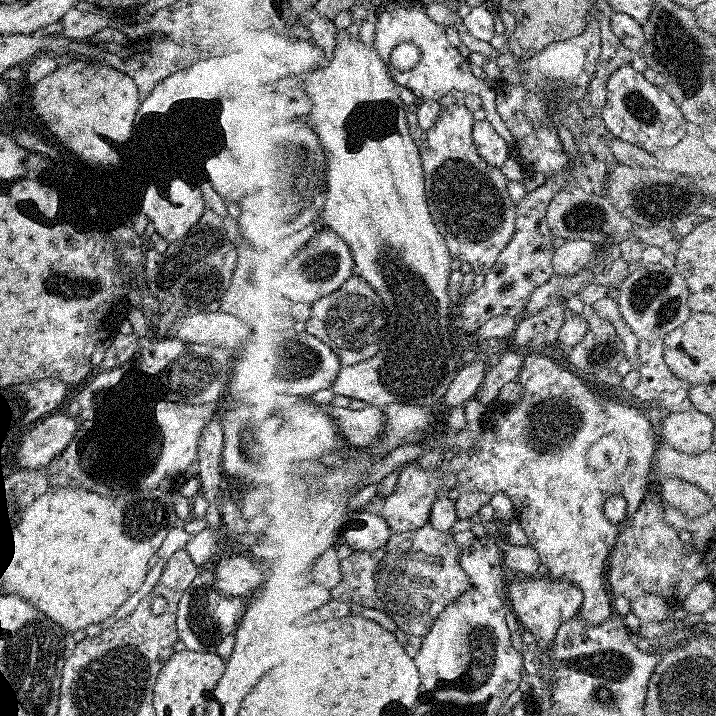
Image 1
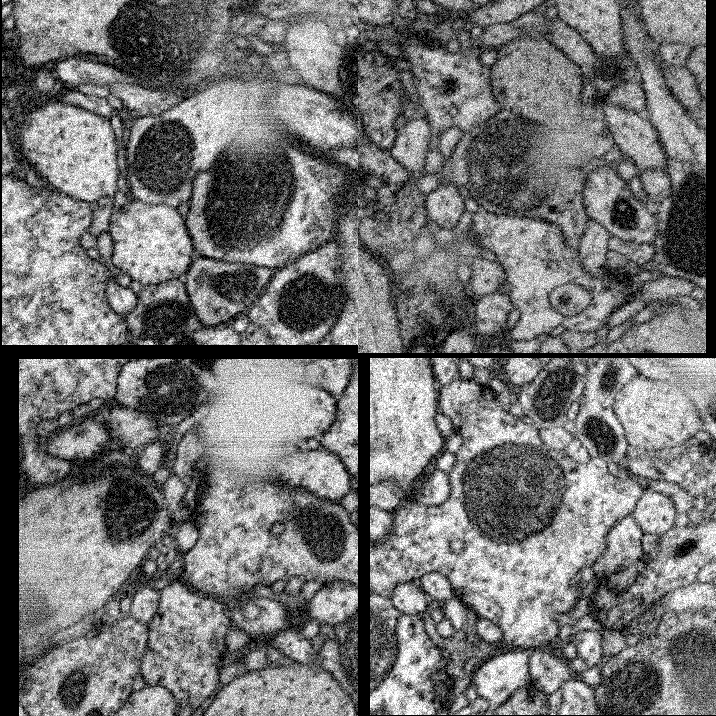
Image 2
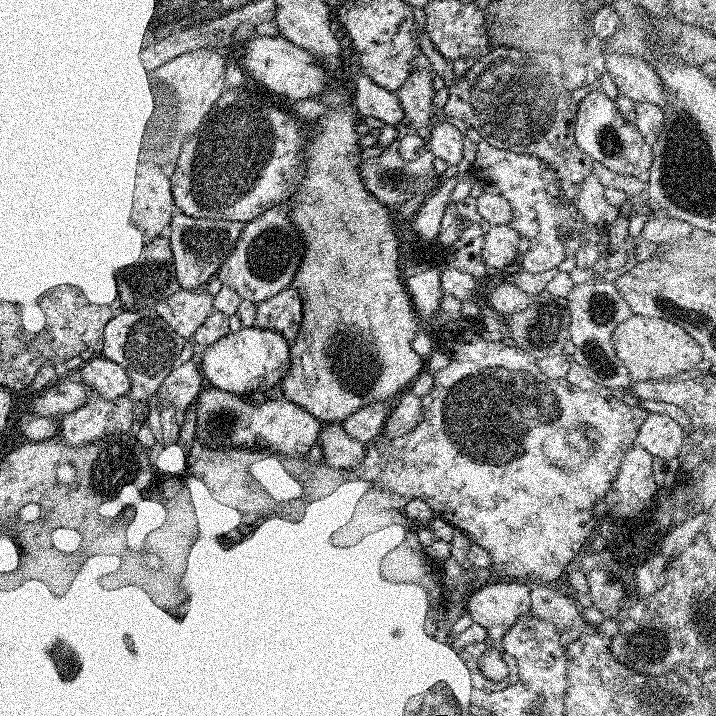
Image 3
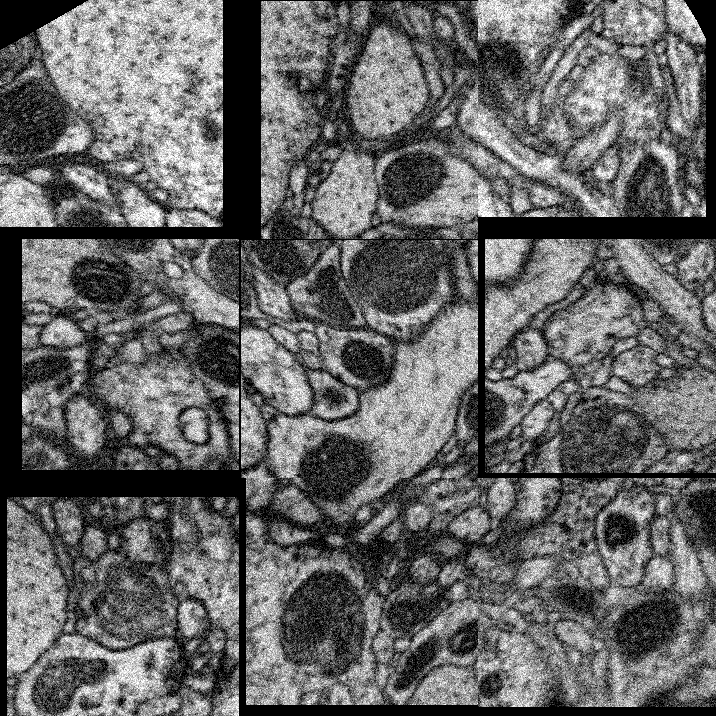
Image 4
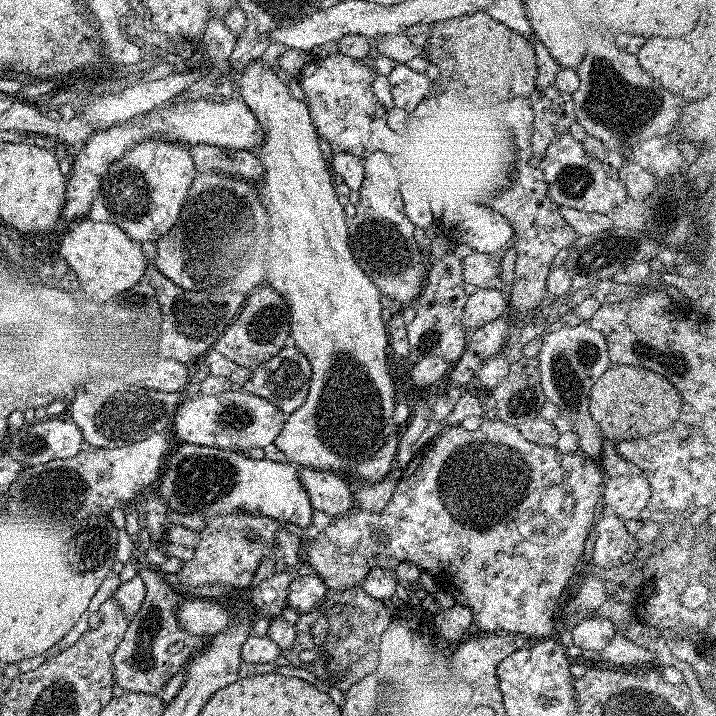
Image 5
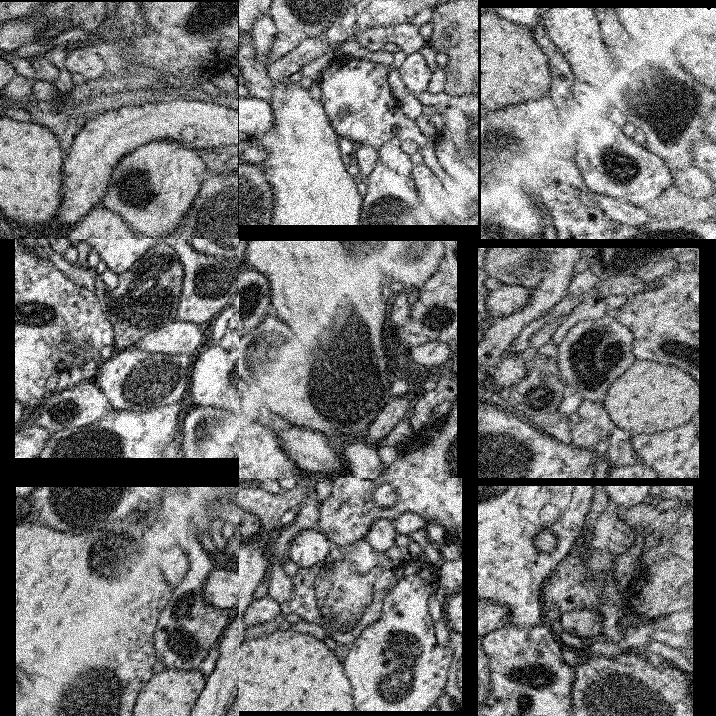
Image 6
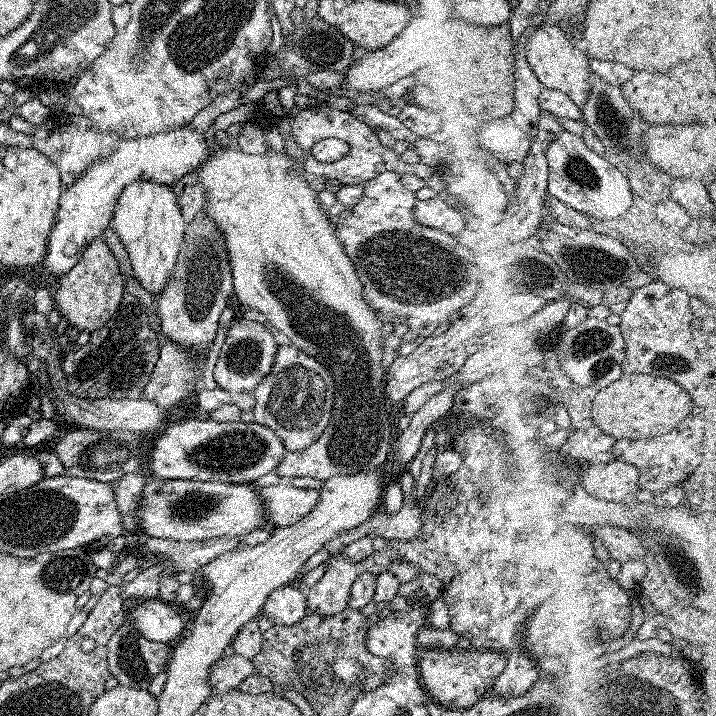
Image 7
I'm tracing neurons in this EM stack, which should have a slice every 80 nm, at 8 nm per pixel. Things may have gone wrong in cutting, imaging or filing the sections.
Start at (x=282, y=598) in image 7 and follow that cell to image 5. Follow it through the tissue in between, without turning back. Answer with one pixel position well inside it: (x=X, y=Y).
(x=306, y=593)

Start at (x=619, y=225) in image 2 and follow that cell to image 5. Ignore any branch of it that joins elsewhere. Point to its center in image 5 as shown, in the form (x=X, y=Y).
(x=574, y=180)

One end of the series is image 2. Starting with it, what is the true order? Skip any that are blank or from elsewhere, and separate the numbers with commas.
2, 3, 4, 5, 6, 1, 7

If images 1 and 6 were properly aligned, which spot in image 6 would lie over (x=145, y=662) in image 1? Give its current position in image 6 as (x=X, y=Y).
(x=124, y=682)

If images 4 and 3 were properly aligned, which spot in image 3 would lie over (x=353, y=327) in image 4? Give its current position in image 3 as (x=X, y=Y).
(x=239, y=241)

